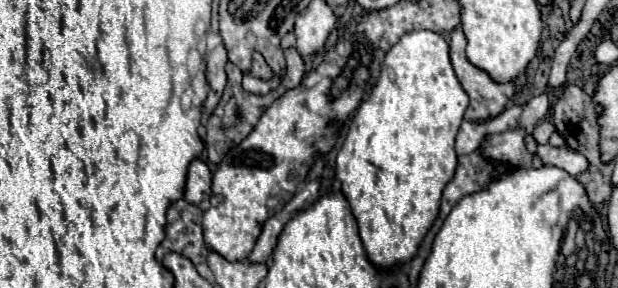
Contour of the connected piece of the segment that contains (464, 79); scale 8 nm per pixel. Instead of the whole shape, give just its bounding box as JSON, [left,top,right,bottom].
[449,29,515,121]

